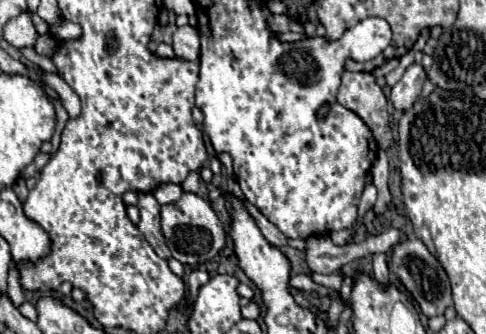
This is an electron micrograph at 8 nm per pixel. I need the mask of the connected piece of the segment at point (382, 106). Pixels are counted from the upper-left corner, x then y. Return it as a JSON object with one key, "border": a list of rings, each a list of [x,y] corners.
{"border":[[[342,73],[342,85],[338,91],[338,103],[354,111],[364,119],[364,123],[372,129],[376,141],[384,147],[392,147],[392,131],[388,117],[388,101],[378,87],[372,73]]]}

